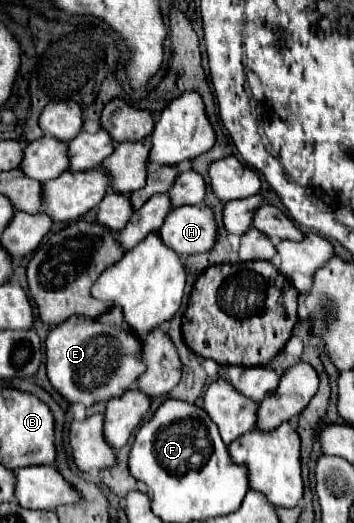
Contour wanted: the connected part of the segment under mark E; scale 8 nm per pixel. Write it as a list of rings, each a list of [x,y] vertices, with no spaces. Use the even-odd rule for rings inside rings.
[[[113,307],[95,319],[75,315],[63,321],[61,325],[55,325],[45,341],[45,353],[47,353],[47,377],[51,385],[69,403],[83,403],[87,407],[97,401],[109,401],[113,397],[123,395],[129,387],[137,383],[139,375],[143,375],[145,369],[145,363],[141,359],[141,339],[139,335],[135,335],[135,331],[129,329],[123,311],[119,307]]]

